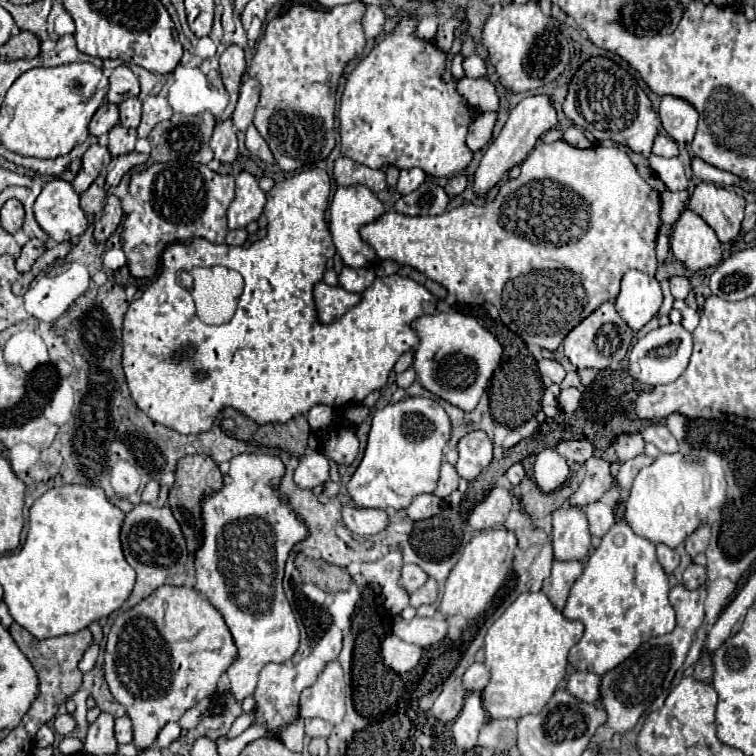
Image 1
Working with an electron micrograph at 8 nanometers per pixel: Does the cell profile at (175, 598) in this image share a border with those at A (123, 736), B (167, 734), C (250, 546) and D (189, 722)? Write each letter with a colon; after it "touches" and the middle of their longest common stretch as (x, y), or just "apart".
A: touches (132, 727)
B: touches (160, 730)
C: touches (223, 620)
D: touches (185, 711)

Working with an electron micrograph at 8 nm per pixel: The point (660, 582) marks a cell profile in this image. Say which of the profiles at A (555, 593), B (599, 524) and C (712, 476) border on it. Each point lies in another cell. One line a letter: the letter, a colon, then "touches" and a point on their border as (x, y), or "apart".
A: touches (571, 586)
B: touches (609, 528)
C: touches (635, 532)

